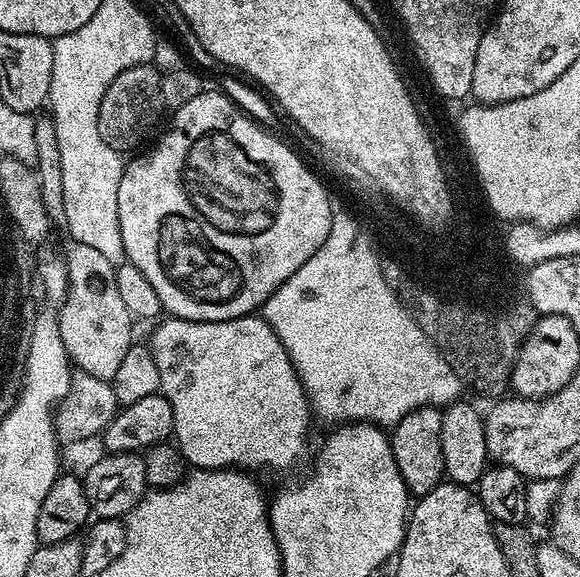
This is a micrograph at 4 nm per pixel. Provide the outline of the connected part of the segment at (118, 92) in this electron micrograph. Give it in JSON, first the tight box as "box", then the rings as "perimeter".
{"box":[99,64,163,152],"perimeter":[[[146,64],[136,66],[135,68],[127,68],[127,72],[123,72],[119,76],[115,76],[115,80],[111,80],[111,88],[107,88],[107,92],[103,96],[103,104],[99,104],[99,133],[102,134],[103,140],[107,140],[107,144],[111,144],[111,148],[122,152],[128,150],[136,151],[141,141],[152,132],[157,126],[157,121],[163,113],[161,99],[161,79],[162,71],[156,70],[156,65]]]}

